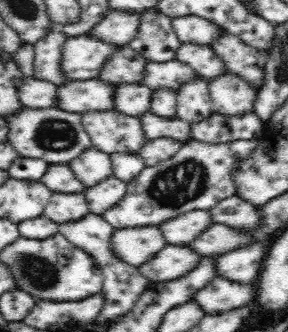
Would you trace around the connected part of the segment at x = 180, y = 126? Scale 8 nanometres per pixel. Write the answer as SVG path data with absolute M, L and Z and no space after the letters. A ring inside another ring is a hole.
M149 111L138 119L141 121L147 139L173 138L182 145L189 144L193 140L190 124L177 116L161 117Z

